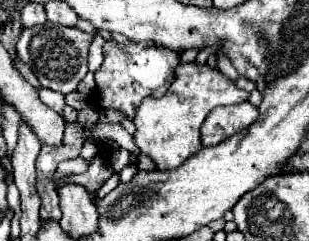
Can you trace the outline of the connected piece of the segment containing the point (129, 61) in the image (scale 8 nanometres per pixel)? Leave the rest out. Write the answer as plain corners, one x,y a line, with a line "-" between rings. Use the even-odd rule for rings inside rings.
105,42
105,62
95,72
97,84
97,108
119,110
123,116
133,120
135,108
143,98
159,98
169,90
175,68
181,62
181,52
169,52
169,48
157,48
155,44
133,44
133,42

